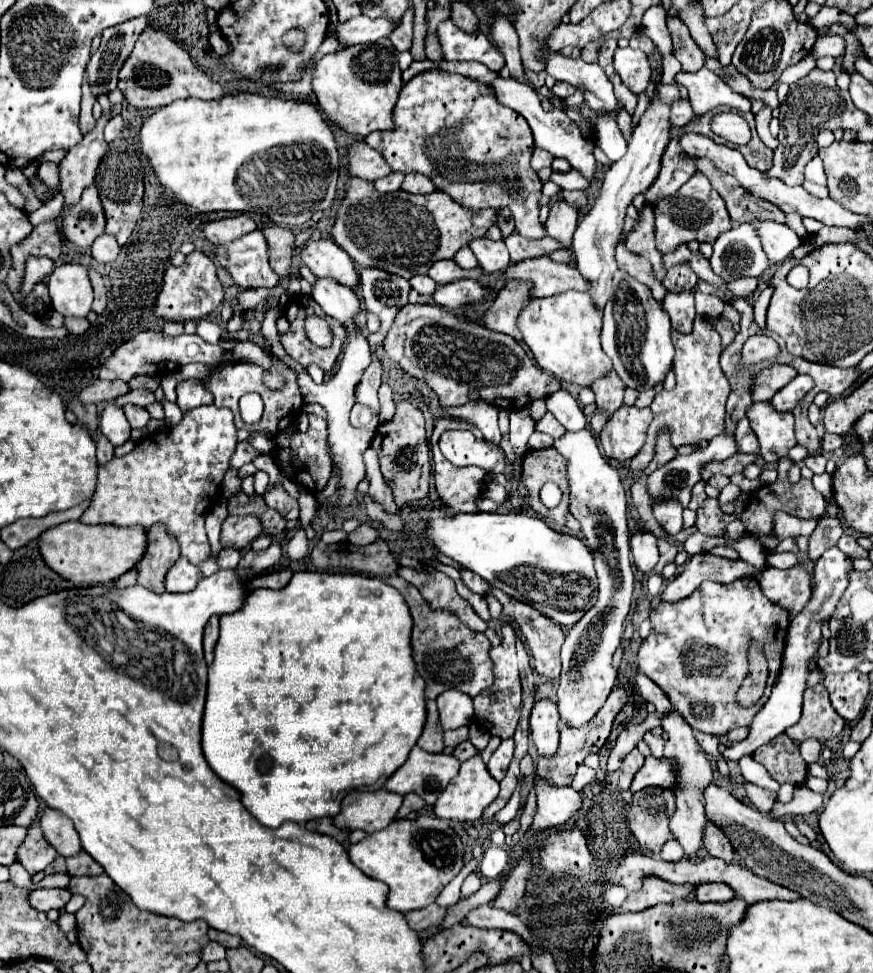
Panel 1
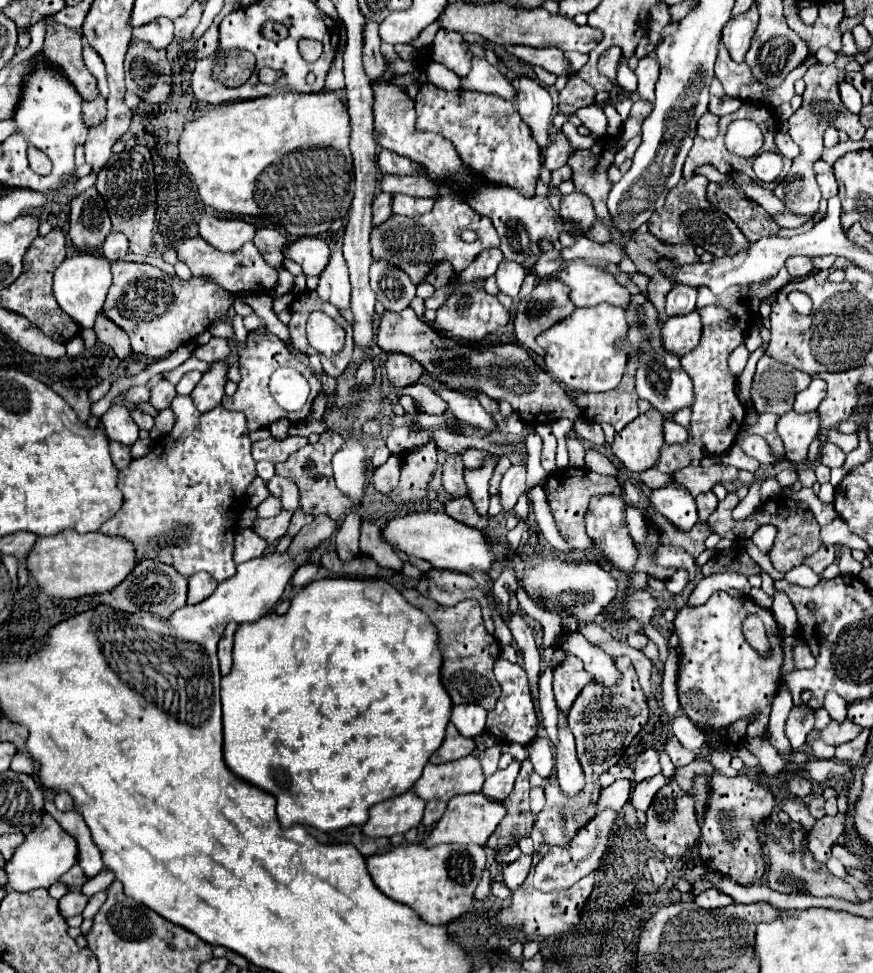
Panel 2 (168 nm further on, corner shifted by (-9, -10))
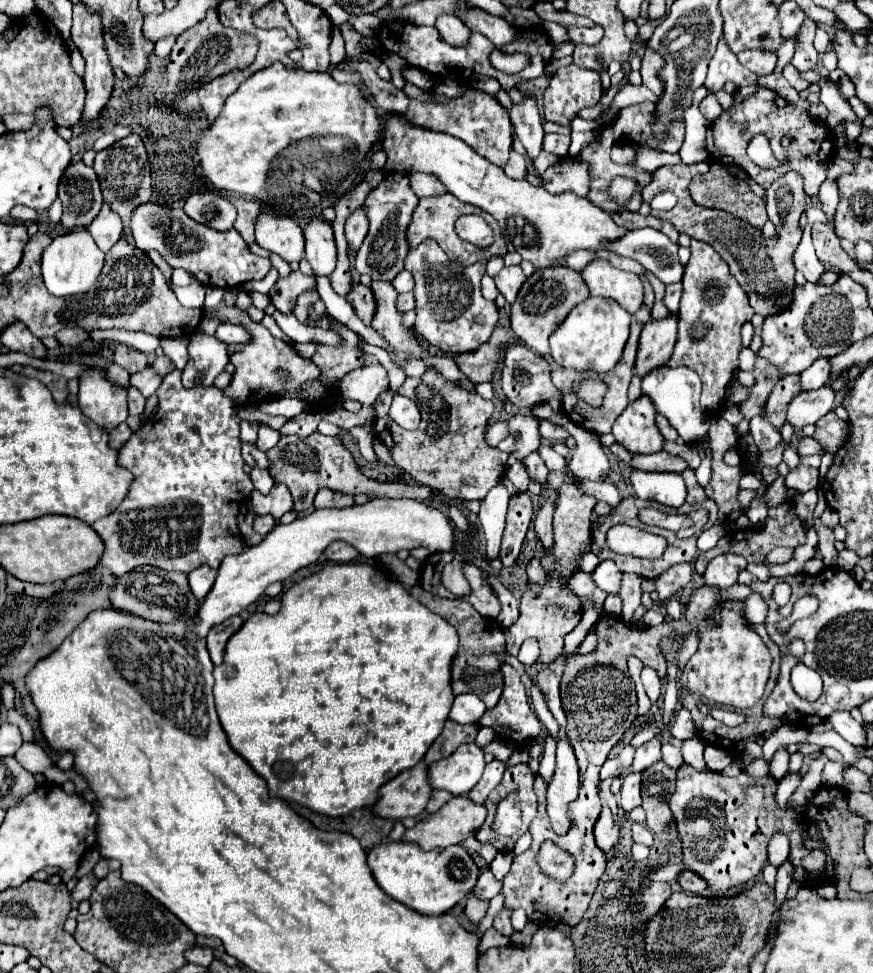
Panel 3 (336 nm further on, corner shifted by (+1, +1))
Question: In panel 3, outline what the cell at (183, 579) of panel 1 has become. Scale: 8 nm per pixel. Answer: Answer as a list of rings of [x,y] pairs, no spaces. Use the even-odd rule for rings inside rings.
[[[201,565],[201,567],[187,573],[191,593],[193,593],[193,597],[197,597],[197,601],[203,601],[207,589],[211,589],[215,577],[217,577],[217,569],[211,569],[207,565]]]

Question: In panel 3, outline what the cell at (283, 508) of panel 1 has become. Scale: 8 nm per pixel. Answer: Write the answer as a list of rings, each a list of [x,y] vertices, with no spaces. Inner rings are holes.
[[[243,443],[243,459],[249,467],[261,467],[261,469],[269,469],[271,461],[267,459],[267,455],[263,451],[259,451],[255,445],[247,445]]]

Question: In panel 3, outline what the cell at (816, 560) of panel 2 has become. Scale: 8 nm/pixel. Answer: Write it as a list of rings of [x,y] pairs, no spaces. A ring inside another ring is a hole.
[[[777,547],[777,549],[773,549],[767,555],[765,565],[771,565],[771,563],[787,563],[787,561],[791,561],[791,557],[793,557],[793,549],[789,549],[789,547]]]

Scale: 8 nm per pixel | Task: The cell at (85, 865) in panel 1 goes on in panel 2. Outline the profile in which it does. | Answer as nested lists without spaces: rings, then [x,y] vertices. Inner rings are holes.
[[[75,864],[65,876],[61,876],[61,880],[59,880],[61,884],[65,884],[65,886],[69,886],[69,888],[75,888],[75,886],[83,886],[85,882],[87,882],[87,878],[85,878],[85,874],[83,874],[83,870],[81,870],[81,866],[79,864]]]

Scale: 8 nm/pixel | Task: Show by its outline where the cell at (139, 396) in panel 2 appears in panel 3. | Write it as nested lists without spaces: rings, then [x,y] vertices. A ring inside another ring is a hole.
[[[149,367],[143,369],[141,373],[131,375],[131,385],[133,385],[135,389],[139,389],[145,399],[151,397],[151,395],[157,391],[157,387],[161,385],[161,381],[163,381],[163,379],[159,379],[159,375],[157,375],[153,369],[149,369]]]

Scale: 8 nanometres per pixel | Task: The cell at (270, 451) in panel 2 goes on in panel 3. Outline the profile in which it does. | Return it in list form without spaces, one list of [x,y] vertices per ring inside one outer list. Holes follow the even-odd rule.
[[[241,421],[241,441],[243,443],[255,443],[257,441],[257,423],[253,421]]]

